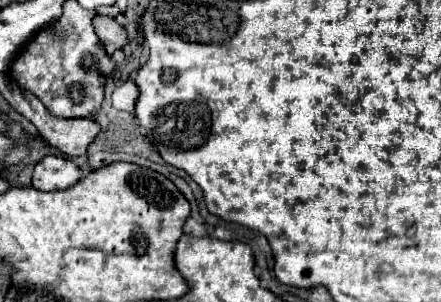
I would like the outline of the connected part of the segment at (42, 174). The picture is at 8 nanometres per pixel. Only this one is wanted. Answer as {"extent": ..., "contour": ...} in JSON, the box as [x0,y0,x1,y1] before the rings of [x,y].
{"extent":[32,154,82,190],"contour":[[[48,154],[44,156],[32,176],[32,186],[38,190],[64,190],[82,178],[82,170],[66,158]]]}

